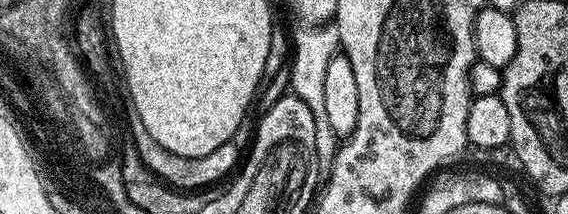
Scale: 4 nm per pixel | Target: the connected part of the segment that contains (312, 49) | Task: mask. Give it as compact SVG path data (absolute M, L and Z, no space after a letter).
M325 23L321 26L299 26L294 35L294 57L290 69L291 92L310 108L314 117L314 147L318 159L318 171L321 180L329 180L333 171L333 163L339 149L340 138L327 119L325 87L327 64L339 52L340 36L335 24Z

